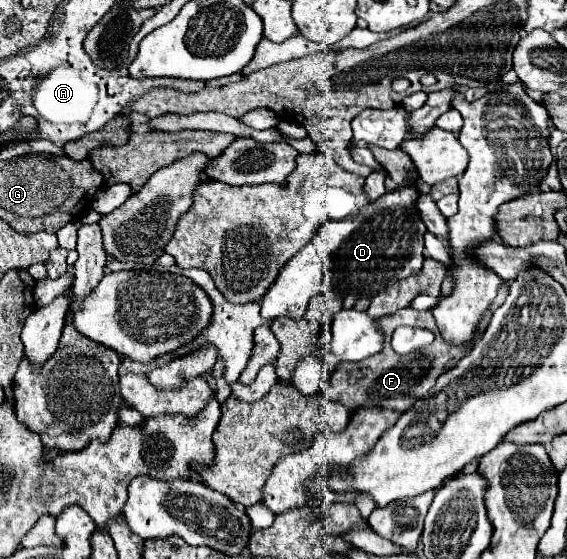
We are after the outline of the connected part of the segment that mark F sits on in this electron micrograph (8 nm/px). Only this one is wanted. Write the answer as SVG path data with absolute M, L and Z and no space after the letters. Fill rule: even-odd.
M404 308L398 310L390 316L384 316L378 320L380 328L386 332L386 346L380 354L354 362L354 364L346 364L342 362L338 366L338 370L334 372L334 376L330 378L330 384L326 384L324 394L330 396L330 400L334 402L342 402L350 412L360 408L360 406L386 406L398 412L406 412L410 410L418 398L426 396L426 392L430 392L430 388L434 386L434 380L442 374L448 372L448 368L452 368L462 356L466 356L466 352L470 352L470 348L474 348L474 342L470 344L454 344L454 348L450 348L450 344L446 344L446 340L442 340L442 336L438 336L438 328L434 324L434 316L430 310L426 312L416 312L412 308ZM420 316L426 316L422 322ZM398 324L416 324L418 328L428 328L434 334L434 342L428 348L410 352L408 356L398 356L394 354L394 350L390 348L390 336L392 330Z

